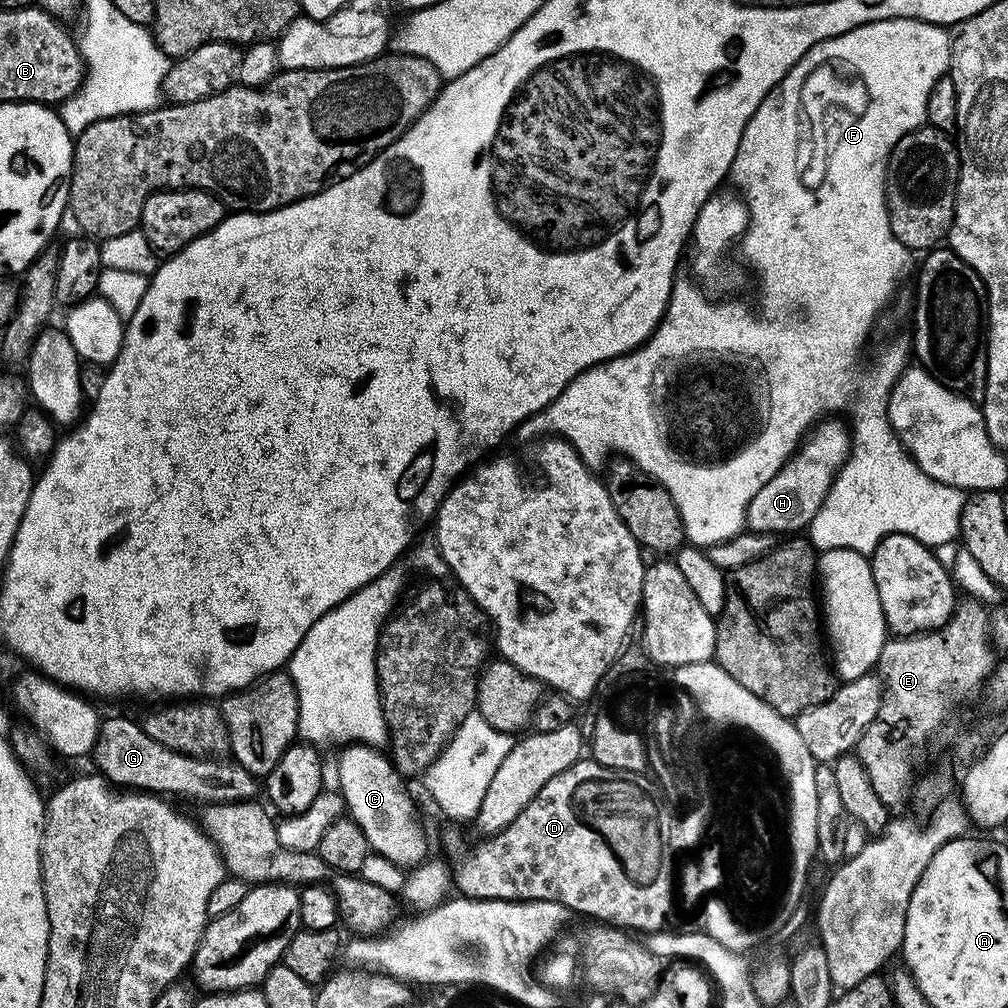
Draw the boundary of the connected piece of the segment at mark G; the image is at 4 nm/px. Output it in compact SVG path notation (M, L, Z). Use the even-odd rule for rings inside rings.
M104 716L90 753L90 760L96 763L95 771L103 776L109 785L124 790L135 790L149 794L168 794L193 796L209 804L237 804L243 800L255 801L257 777L231 758L209 758L206 756L187 756L154 742L146 734L143 723L131 720L128 716Z

